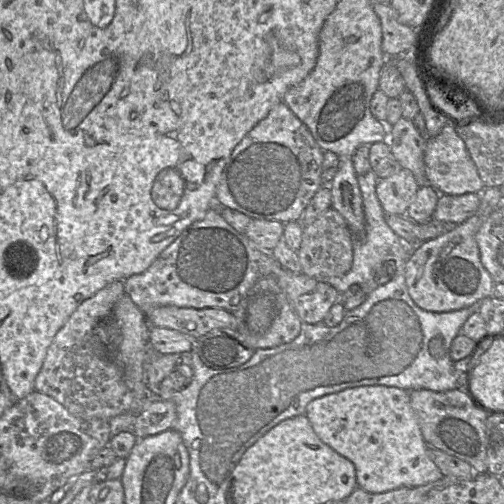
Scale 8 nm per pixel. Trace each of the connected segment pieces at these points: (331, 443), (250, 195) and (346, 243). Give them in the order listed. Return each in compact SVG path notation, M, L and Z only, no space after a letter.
M387 386L345 389L312 400L305 416L322 442L354 464L358 488L368 493L415 488L444 477L427 454L427 443L411 408L410 393L404 389Z
M281 102L234 148L217 186L216 203L221 207L238 210L252 219L276 220L284 224L300 221L311 199L324 186L323 154L308 127Z
M330 207L314 222L303 226L302 242L298 256L302 266L302 273L316 280L346 274L353 261L353 234L343 216Z

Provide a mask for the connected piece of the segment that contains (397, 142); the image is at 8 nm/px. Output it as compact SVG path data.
M401 117L392 128L390 150L401 167L409 170L419 187L430 185L426 180L424 153L427 135L420 134L413 121Z

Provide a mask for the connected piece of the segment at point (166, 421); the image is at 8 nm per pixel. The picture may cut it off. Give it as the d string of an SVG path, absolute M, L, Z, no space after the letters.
M155 400L141 411L132 429L138 439L173 429L177 418L176 405L171 401Z

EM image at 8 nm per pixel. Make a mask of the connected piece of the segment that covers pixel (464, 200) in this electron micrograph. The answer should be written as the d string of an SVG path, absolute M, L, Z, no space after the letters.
M477 193L463 195L440 194L432 220L460 224L471 217L480 204Z

